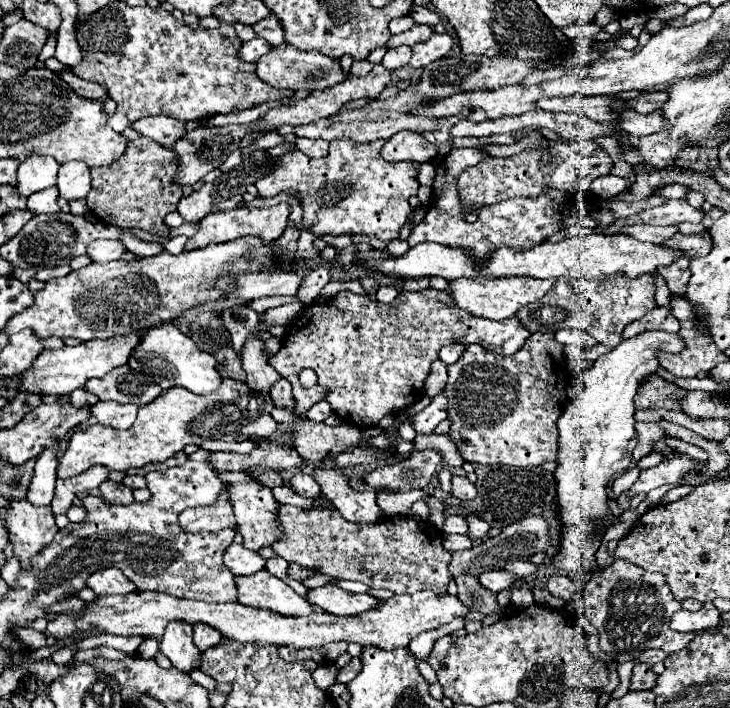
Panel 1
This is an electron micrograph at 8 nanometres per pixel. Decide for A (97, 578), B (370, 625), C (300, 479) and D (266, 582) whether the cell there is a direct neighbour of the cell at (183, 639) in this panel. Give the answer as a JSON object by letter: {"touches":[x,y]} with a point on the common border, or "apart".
{"A":"apart","B":{"touches":[175,620]},"C":"apart","D":"apart"}

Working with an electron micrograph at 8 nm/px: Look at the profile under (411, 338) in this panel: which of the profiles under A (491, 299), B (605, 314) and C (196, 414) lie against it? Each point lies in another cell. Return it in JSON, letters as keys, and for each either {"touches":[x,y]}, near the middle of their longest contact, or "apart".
{"A":{"touches":[474,314]},"B":{"touches":[523,325]},"C":"apart"}

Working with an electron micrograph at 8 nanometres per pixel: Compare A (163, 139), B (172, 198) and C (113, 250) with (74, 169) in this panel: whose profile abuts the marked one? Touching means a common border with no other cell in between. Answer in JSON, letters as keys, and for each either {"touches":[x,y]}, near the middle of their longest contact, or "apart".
{"A":"apart","B":{"touches":[90,183]},"C":"apart"}

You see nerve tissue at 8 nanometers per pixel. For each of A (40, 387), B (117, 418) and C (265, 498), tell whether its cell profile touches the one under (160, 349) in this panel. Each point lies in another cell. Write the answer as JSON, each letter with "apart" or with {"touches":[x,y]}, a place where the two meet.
{"A":{"touches":[135,346]},"B":"apart","C":"apart"}

